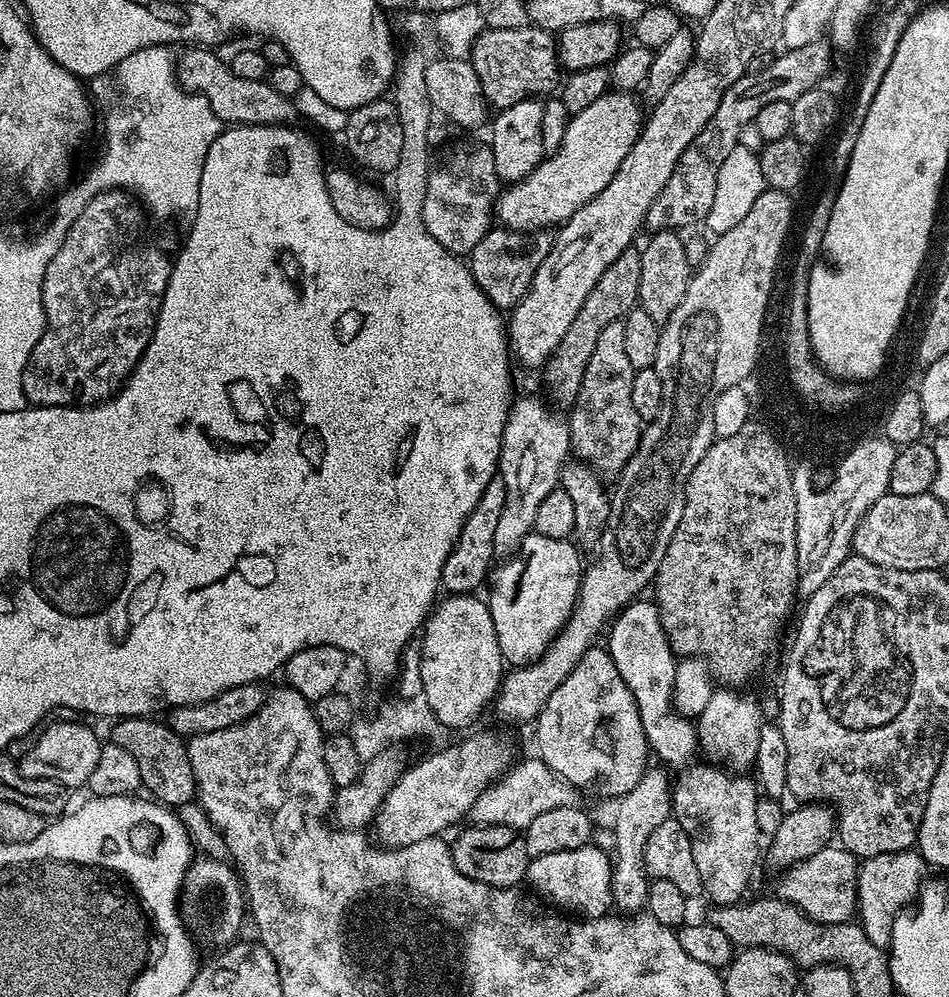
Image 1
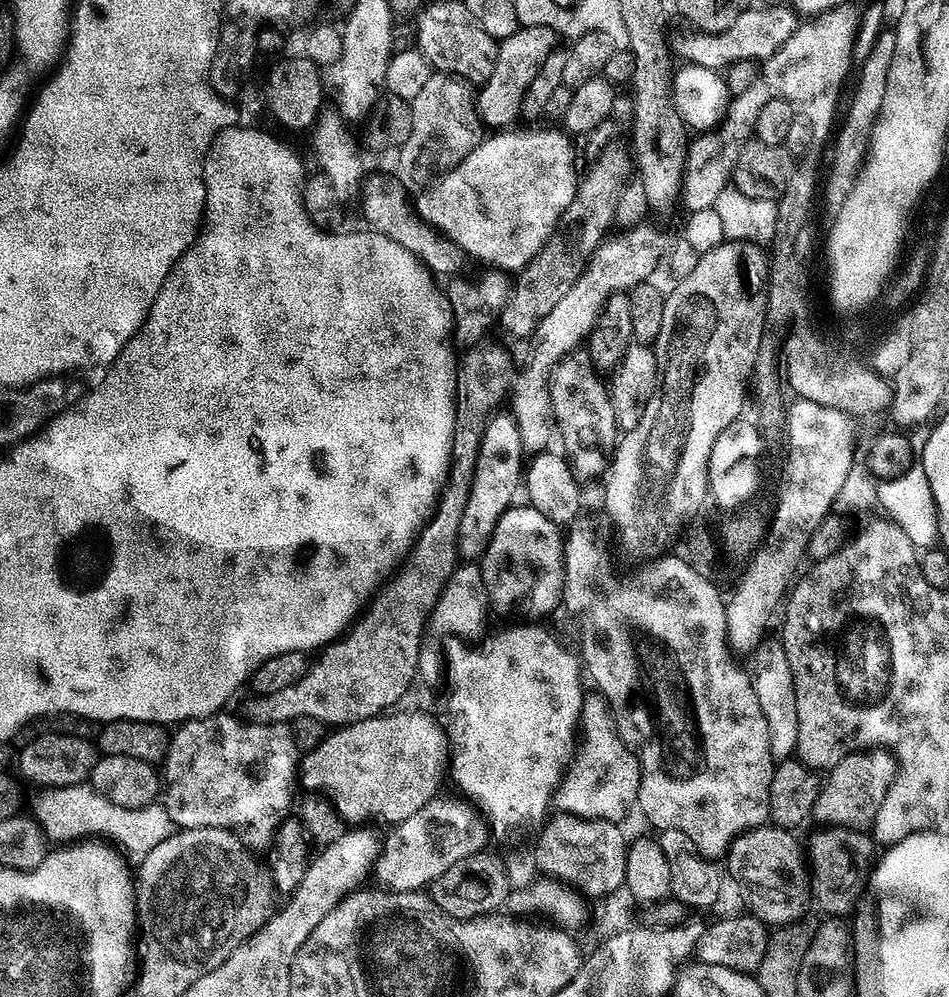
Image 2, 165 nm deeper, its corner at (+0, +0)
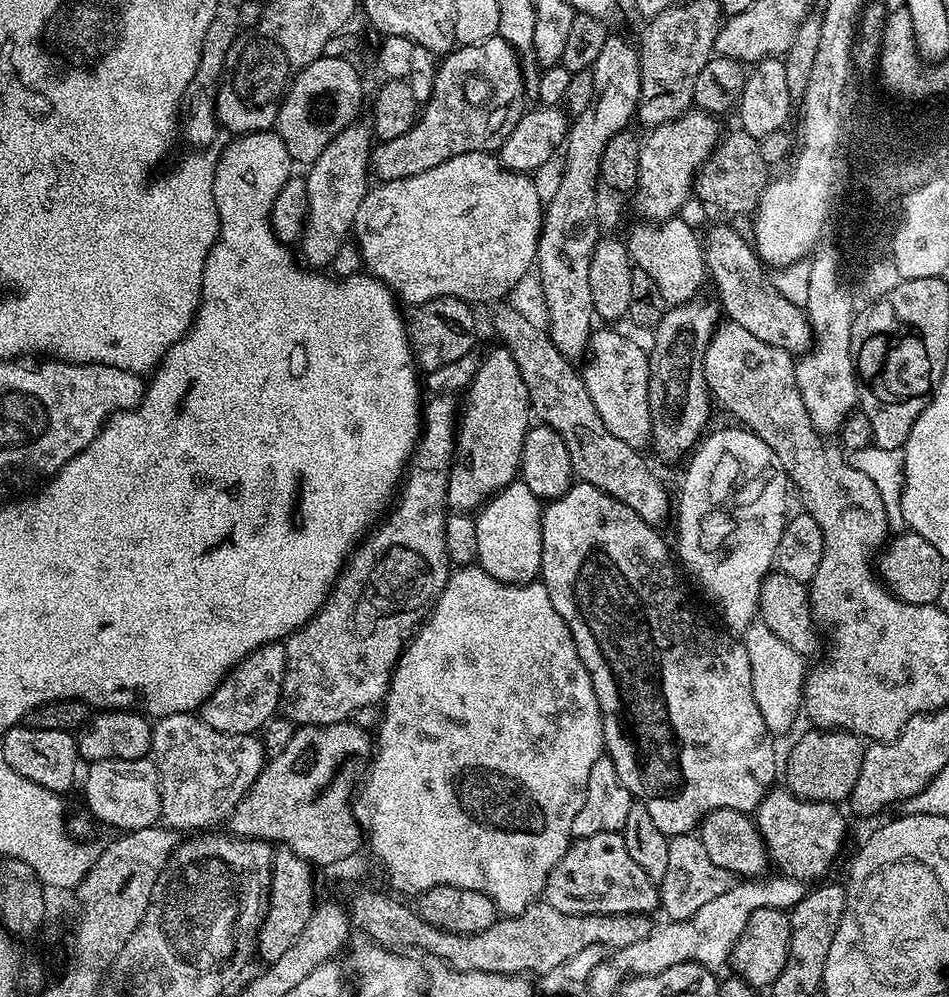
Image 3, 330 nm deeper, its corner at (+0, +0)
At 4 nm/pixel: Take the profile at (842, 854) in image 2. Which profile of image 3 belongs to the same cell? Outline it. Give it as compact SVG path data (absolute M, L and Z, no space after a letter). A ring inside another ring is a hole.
M787 790L769 791L754 813L756 829L768 847L768 858L781 873L805 882L820 882L844 848L848 824L836 804L800 800Z

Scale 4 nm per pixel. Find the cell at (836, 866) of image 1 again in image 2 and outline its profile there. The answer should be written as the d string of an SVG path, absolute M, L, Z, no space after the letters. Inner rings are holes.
M761 826L743 832L736 841L728 847L726 863L728 872L734 883L740 887L740 896L748 903L747 911L763 920L768 926L783 926L794 924L805 919L804 911L810 908L812 886L810 883L810 868L806 863L806 852L795 840L793 833L786 828Z

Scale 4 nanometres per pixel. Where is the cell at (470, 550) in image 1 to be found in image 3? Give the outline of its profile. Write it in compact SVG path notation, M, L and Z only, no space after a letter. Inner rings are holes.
M497 347L481 359L466 389L468 401L462 404L456 454L448 475L448 507L453 513L475 513L518 476L532 408L517 363L506 347Z

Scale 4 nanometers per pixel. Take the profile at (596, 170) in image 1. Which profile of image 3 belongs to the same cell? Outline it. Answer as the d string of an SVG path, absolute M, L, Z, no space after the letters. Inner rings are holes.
M471 152L458 154L405 180L377 183L377 188L375 185L369 190L362 206L358 206L354 225L354 244L359 248L363 267L392 289L405 305L428 304L443 296L473 300L476 306L503 301L536 263L544 208L532 179L531 175L508 171L491 152Z

